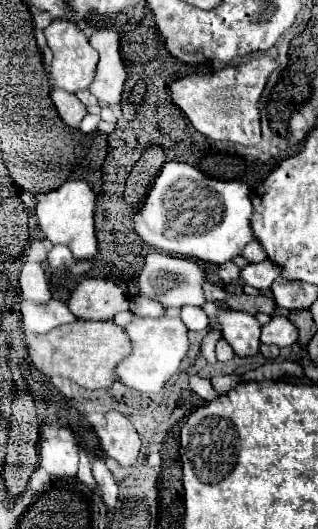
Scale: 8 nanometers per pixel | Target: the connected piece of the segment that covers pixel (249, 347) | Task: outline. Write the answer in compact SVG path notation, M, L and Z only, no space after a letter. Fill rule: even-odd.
M204 303L202 309L208 317L216 317L222 335L228 345L234 349L236 357L252 357L260 349L260 323L254 315L232 311L232 309L218 309L214 303Z

